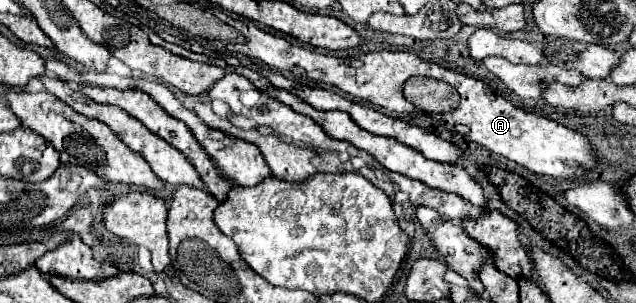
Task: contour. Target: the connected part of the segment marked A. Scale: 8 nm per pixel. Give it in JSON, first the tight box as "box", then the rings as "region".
{"box":[398,51,596,180],"region":[[[398,51],[400,53],[400,83],[404,85],[406,79],[412,75],[422,75],[422,77],[432,77],[438,81],[444,81],[452,85],[452,89],[458,93],[458,103],[454,105],[452,111],[434,115],[436,119],[442,119],[448,129],[454,129],[458,123],[466,125],[470,141],[476,141],[478,145],[490,149],[492,153],[498,153],[534,173],[540,175],[550,175],[564,180],[576,180],[587,171],[596,167],[596,157],[594,151],[584,135],[578,131],[566,129],[558,125],[556,121],[550,121],[546,117],[528,113],[524,109],[514,107],[510,101],[506,101],[502,95],[496,95],[488,85],[484,85],[478,79],[466,77],[462,73],[456,73],[452,69],[444,69],[432,61],[424,61],[414,53],[408,51]]]}

